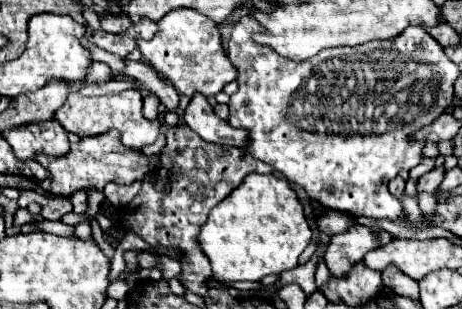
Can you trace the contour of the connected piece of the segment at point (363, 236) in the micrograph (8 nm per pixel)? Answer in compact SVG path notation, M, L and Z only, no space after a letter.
M353 225L347 233L331 237L325 251L325 265L333 277L347 277L349 269L363 259L363 255L379 245L391 241L391 235L383 229L371 229Z

